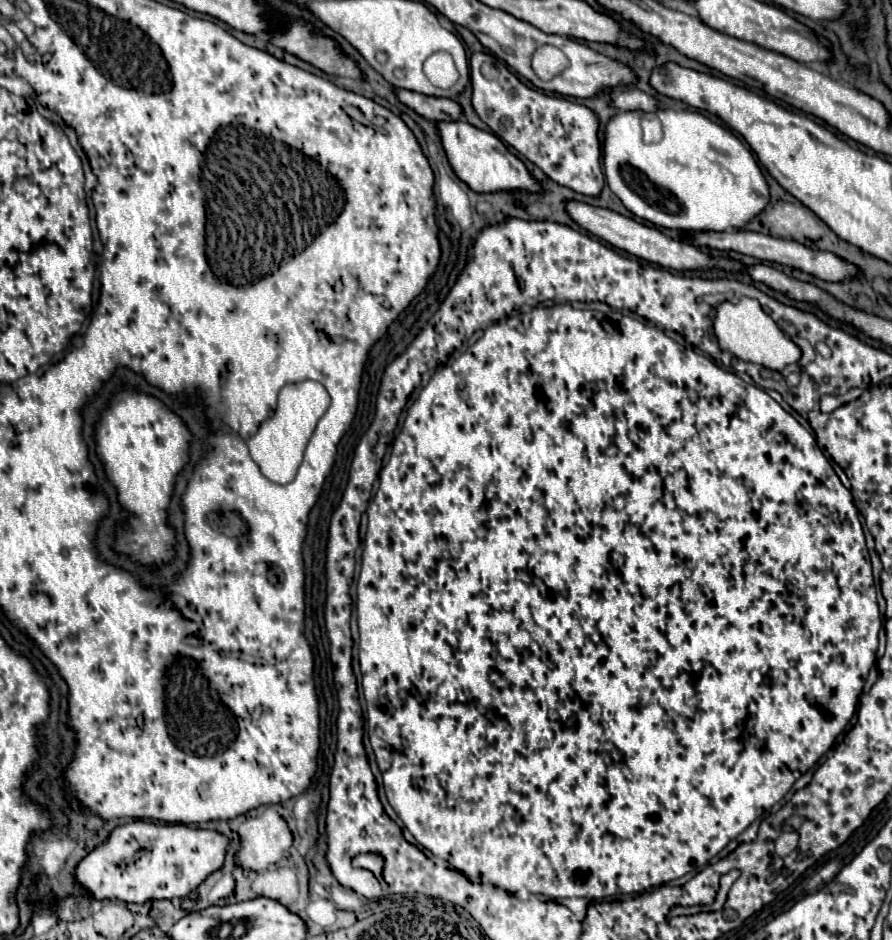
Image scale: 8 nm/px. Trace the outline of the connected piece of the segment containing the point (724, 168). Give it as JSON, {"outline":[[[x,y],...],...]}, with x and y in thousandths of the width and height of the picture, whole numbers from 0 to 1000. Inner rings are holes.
{"outline":[[[742,116],[724,122],[722,118],[697,118],[688,122],[679,133],[677,146],[677,186],[684,201],[695,210],[700,220],[733,237],[735,241],[762,244],[762,246],[814,246],[814,241],[832,244],[861,218],[863,199],[841,163],[841,159],[816,137],[796,129],[783,118],[756,118]],[[738,124],[744,146],[738,152],[722,152],[720,127]]]}

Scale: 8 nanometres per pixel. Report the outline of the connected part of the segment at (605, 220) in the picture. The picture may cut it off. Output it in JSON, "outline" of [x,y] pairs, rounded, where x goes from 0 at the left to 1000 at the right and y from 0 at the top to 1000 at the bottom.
{"outline":[[[639,214],[635,218],[635,224],[657,246],[661,246],[664,250],[677,254],[679,259],[684,259],[684,261],[688,261],[697,267],[704,267],[706,271],[711,271],[715,276],[738,280],[740,284],[758,286],[758,288],[780,288],[780,286],[794,286],[794,282],[798,282],[798,278],[794,278],[794,269],[785,267],[780,261],[751,254],[744,248],[740,248],[735,241],[724,241],[724,239],[713,237],[711,233],[700,231],[695,227],[688,227],[684,222],[664,220],[664,218],[657,218],[657,216],[650,216],[650,214]]]}

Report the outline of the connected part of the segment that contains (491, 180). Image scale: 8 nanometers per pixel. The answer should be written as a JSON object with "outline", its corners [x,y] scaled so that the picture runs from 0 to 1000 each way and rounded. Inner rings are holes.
{"outline":[[[513,127],[507,131],[491,131],[496,154],[500,159],[502,171],[509,178],[511,186],[534,205],[576,205],[576,203],[592,203],[605,205],[605,197],[594,186],[590,176],[570,161],[570,156],[549,139],[534,137],[522,127]]]}

